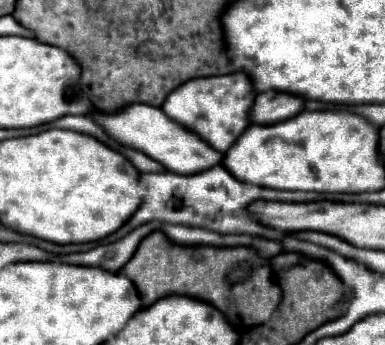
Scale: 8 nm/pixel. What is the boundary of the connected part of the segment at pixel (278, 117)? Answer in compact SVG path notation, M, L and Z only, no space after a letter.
M260 92L256 96L256 104L252 108L252 122L254 124L274 124L288 120L304 110L306 100L296 100L286 92Z

